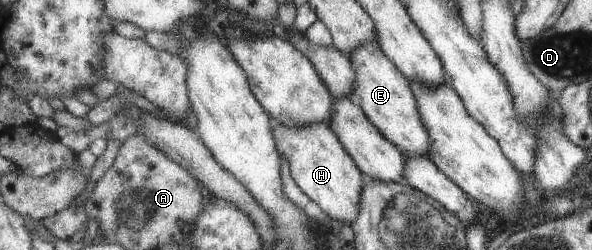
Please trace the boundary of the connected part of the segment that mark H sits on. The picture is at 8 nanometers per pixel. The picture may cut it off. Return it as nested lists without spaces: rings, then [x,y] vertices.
[[[326,122],[306,127],[274,124],[281,158],[290,163],[292,179],[336,223],[351,225],[361,213],[366,176]]]

